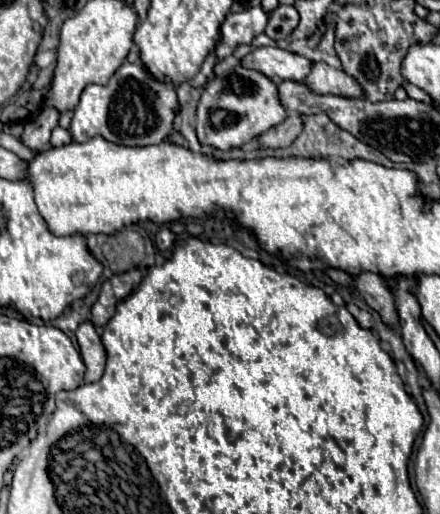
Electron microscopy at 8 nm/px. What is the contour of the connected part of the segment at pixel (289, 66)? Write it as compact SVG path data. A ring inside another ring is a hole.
M260 47L252 49L246 57L242 57L242 67L254 69L274 81L278 79L292 79L292 81L304 81L304 77L310 71L310 61L294 55L290 51L284 51L280 47Z

